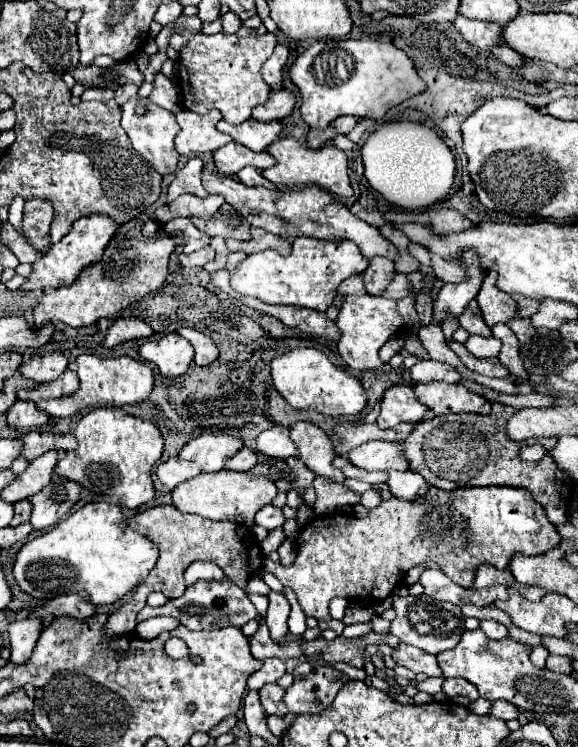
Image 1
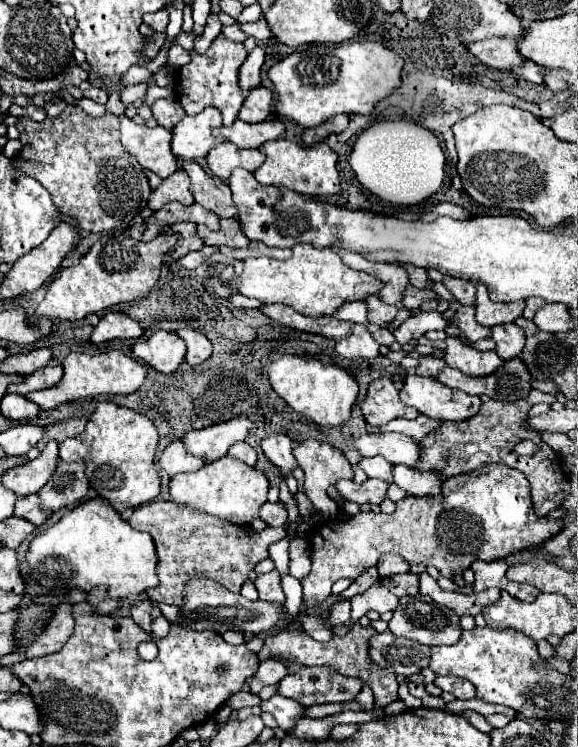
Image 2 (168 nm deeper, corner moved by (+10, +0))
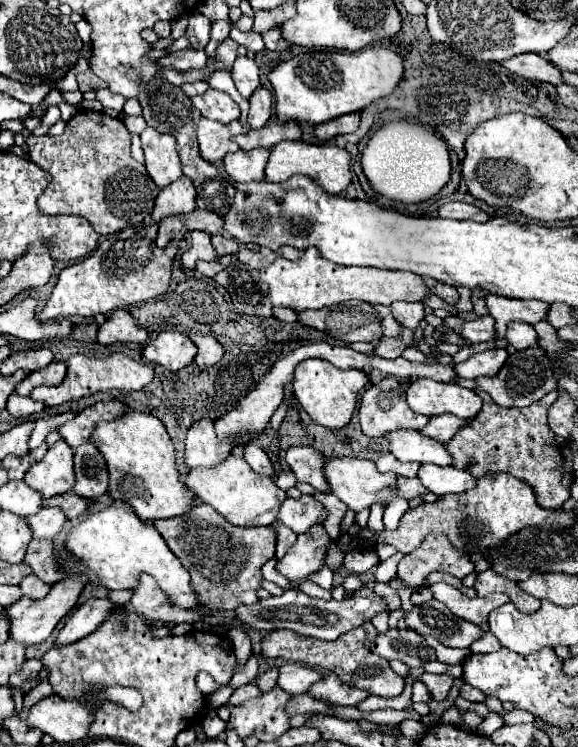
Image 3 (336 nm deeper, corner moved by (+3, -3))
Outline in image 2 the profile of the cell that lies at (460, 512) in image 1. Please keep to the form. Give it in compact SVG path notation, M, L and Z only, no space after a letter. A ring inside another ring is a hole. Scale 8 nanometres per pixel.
M508 466L480 468L478 472L448 478L442 484L442 492L438 496L426 496L426 498L408 496L396 502L396 510L392 514L362 512L350 518L334 518L334 520L318 522L310 534L312 570L306 578L300 580L304 588L304 604L308 610L322 606L328 600L330 588L336 580L340 578L356 580L368 568L376 568L380 556L384 554L398 554L408 564L434 566L440 570L442 576L452 580L454 576L462 576L464 570L470 568L474 560L484 560L484 562L502 560L514 552L544 544L560 530L562 530L562 520L538 518L534 514L532 500L530 500L530 484L522 472Z

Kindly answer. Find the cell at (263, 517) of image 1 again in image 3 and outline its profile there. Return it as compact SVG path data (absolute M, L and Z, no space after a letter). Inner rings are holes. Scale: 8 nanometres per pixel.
M305 495L305 503L301 499L285 499L277 519L295 533L305 533L309 527L319 523L323 511L325 507L313 495Z

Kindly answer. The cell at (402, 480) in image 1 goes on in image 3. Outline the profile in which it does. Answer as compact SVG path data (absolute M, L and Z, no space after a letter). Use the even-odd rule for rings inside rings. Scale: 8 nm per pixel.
M421 465L419 475L421 483L435 495L463 493L477 485L477 479L465 469L457 467L439 467L439 465Z

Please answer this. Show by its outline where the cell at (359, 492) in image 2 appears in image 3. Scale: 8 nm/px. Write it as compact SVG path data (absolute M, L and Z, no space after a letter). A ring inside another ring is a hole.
M399 477L397 479L397 495L391 495L389 499L393 497L405 497L405 499L413 499L413 497L423 497L427 493L427 489L421 485L421 481L415 477L415 479L407 479L407 477Z

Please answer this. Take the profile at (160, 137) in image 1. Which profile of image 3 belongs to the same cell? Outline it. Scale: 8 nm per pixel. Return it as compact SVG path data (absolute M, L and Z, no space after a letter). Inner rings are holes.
M147 127L141 133L141 147L145 153L147 173L159 189L171 185L183 175L177 155L177 143L171 135L161 135L157 129Z

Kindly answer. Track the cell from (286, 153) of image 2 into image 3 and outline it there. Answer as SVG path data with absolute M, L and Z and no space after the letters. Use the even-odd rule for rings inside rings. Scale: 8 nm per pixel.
M305 141L277 143L277 147L273 147L273 151L271 151L269 163L265 167L265 179L271 183L281 183L281 181L287 181L295 173L307 175L307 177L315 179L327 193L339 195L351 183L349 153L347 153L347 149L341 149L335 143L319 143L319 145L311 145Z

